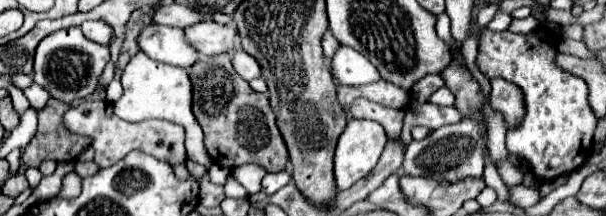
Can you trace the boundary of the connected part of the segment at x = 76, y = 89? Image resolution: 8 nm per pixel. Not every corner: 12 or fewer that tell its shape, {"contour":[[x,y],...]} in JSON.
{"contour":[[81,28],[37,46],[33,82],[51,98],[93,94],[109,48]]}

